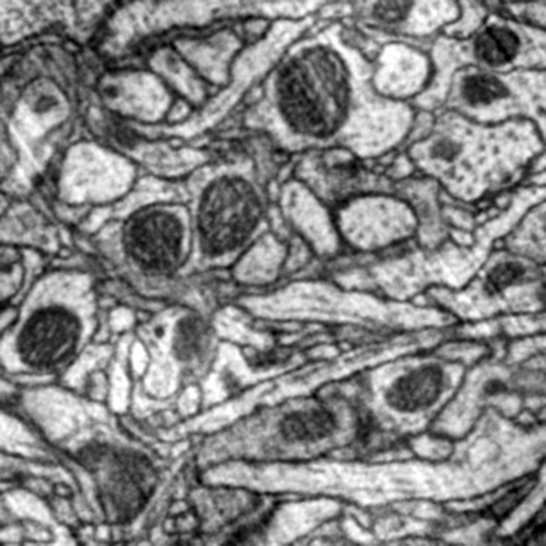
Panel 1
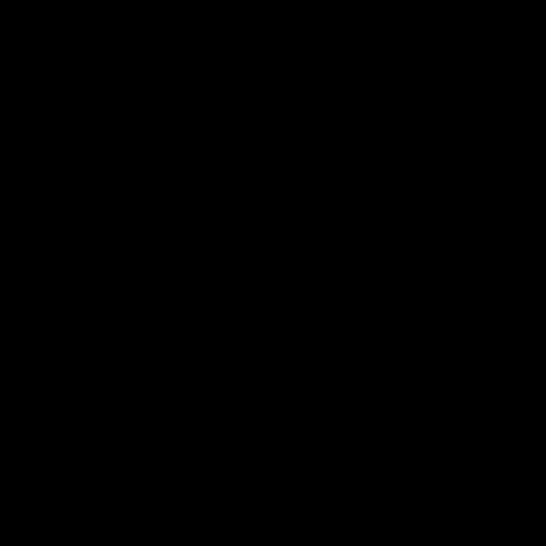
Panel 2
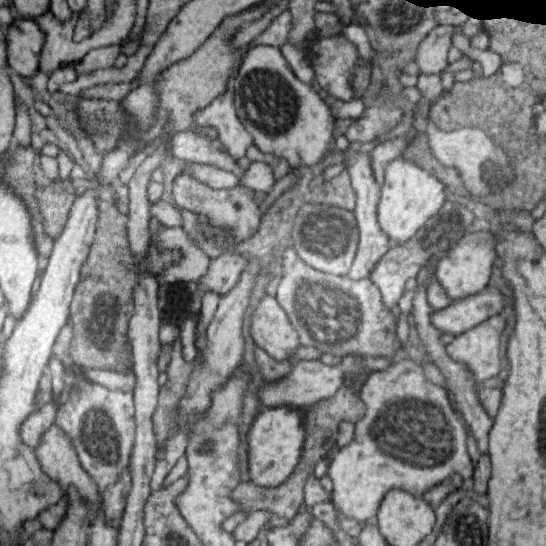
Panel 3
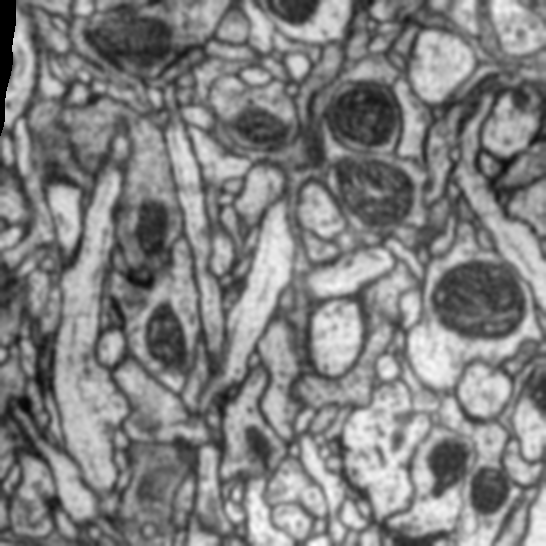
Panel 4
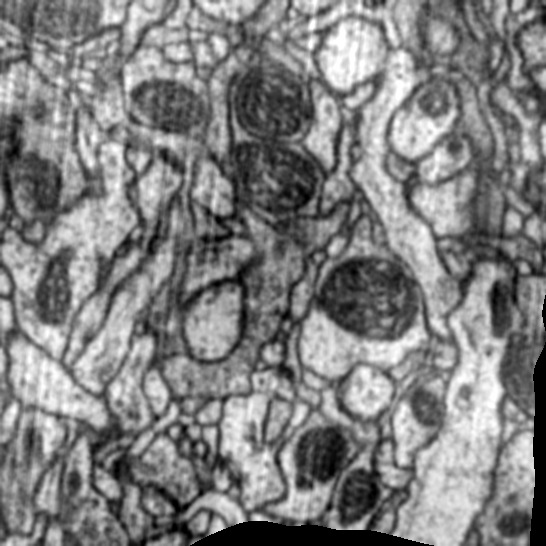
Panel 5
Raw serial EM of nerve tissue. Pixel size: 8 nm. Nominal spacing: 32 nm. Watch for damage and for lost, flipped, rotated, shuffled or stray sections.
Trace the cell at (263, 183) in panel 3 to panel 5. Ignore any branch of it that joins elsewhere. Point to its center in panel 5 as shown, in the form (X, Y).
(221, 48)

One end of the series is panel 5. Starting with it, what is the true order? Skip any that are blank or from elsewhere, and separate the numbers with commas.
5, 4, 1, 3

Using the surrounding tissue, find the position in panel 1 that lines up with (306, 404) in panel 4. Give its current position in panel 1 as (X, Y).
(451, 240)

